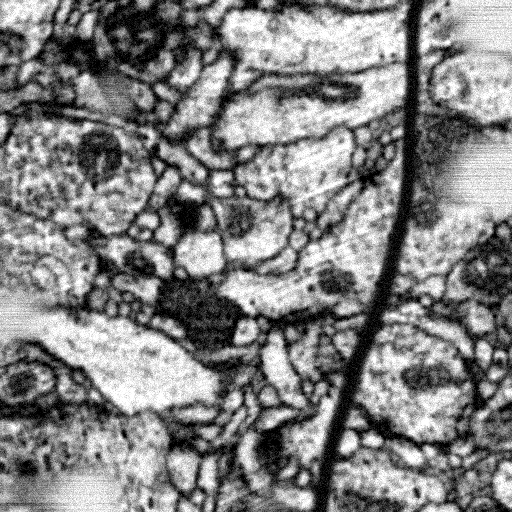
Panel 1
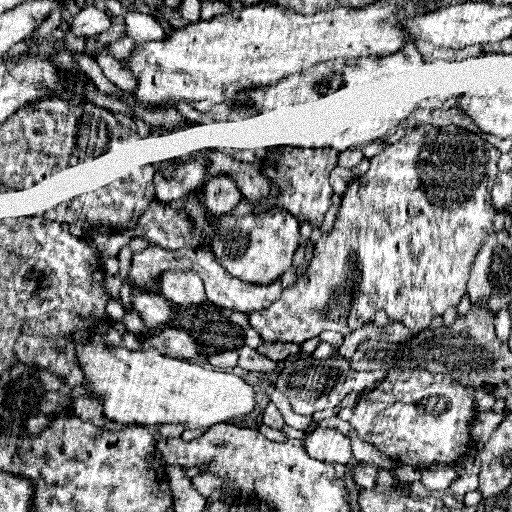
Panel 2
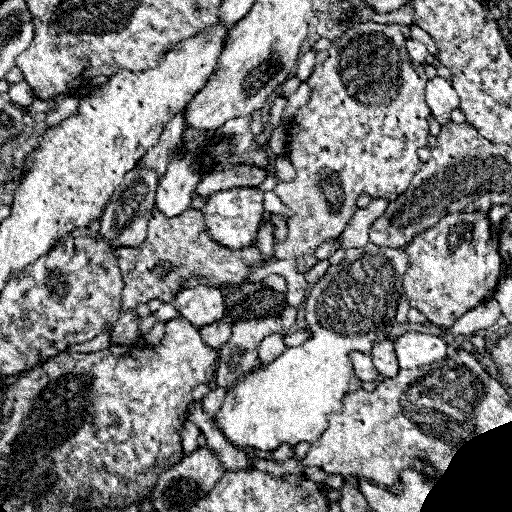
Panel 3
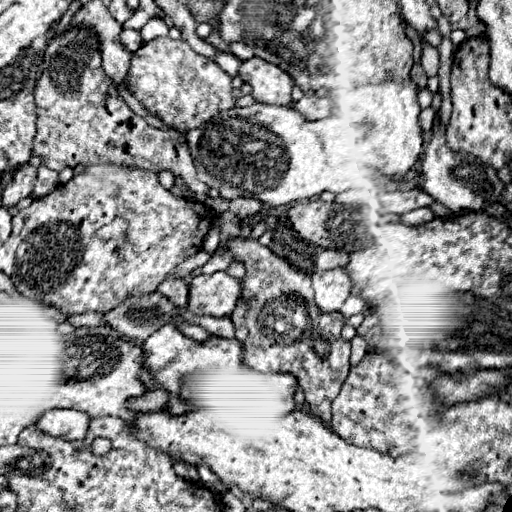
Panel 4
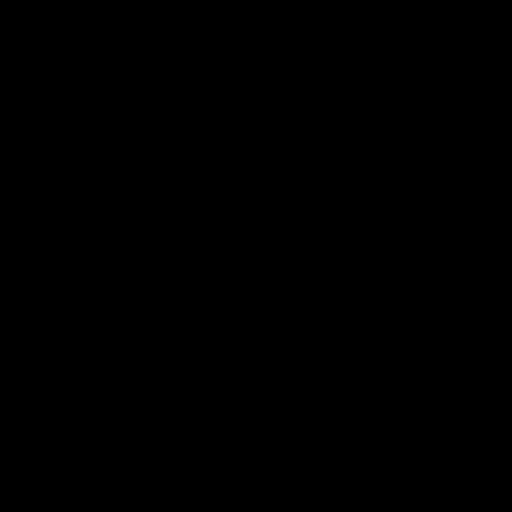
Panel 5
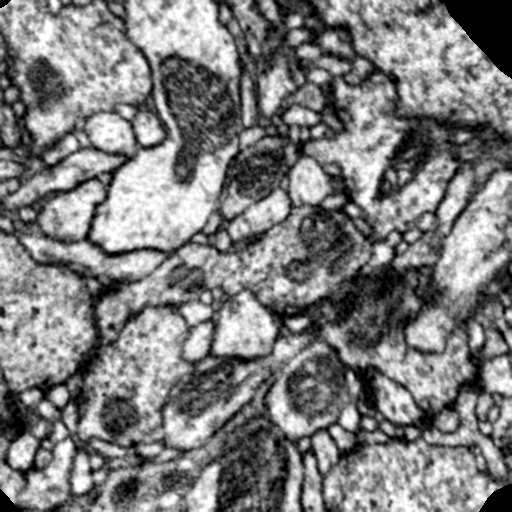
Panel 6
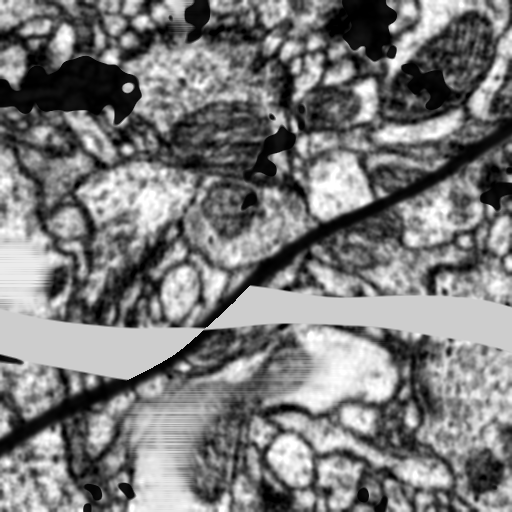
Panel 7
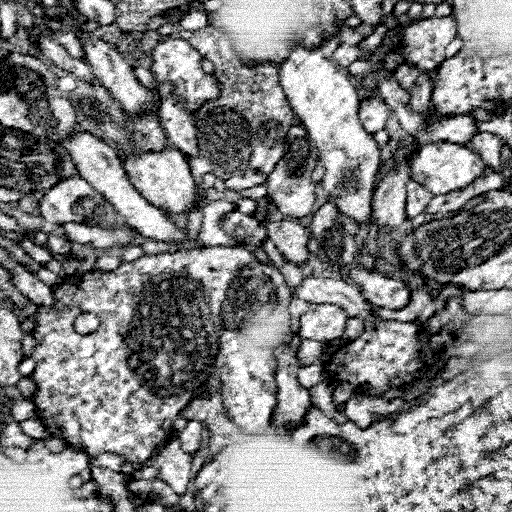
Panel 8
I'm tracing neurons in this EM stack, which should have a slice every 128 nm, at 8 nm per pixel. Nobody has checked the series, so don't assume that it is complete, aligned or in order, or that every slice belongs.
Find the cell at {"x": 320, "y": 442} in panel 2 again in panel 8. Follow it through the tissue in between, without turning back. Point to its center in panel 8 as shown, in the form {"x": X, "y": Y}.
{"x": 442, "y": 167}

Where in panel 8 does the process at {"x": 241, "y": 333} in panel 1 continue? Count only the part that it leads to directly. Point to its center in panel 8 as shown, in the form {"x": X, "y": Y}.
{"x": 496, "y": 302}

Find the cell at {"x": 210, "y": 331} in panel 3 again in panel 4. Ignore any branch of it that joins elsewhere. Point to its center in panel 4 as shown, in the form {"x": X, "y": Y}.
{"x": 326, "y": 259}

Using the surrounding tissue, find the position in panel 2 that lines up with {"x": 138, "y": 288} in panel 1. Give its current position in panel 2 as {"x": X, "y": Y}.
{"x": 127, "y": 297}

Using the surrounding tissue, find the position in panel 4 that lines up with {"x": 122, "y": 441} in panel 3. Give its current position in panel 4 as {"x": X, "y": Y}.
{"x": 476, "y": 262}

